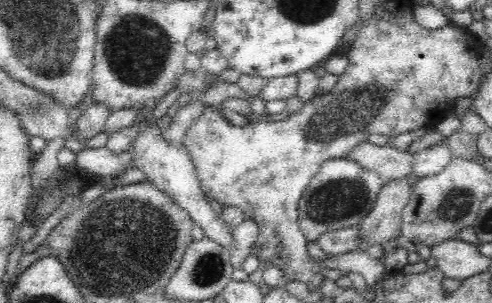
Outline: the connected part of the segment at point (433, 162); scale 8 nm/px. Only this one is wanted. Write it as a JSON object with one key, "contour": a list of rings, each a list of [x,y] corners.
{"contour":[[[445,140],[441,144],[413,153],[412,157],[412,176],[430,177],[430,175],[438,175],[444,169],[444,165],[452,159],[453,153]]]}

